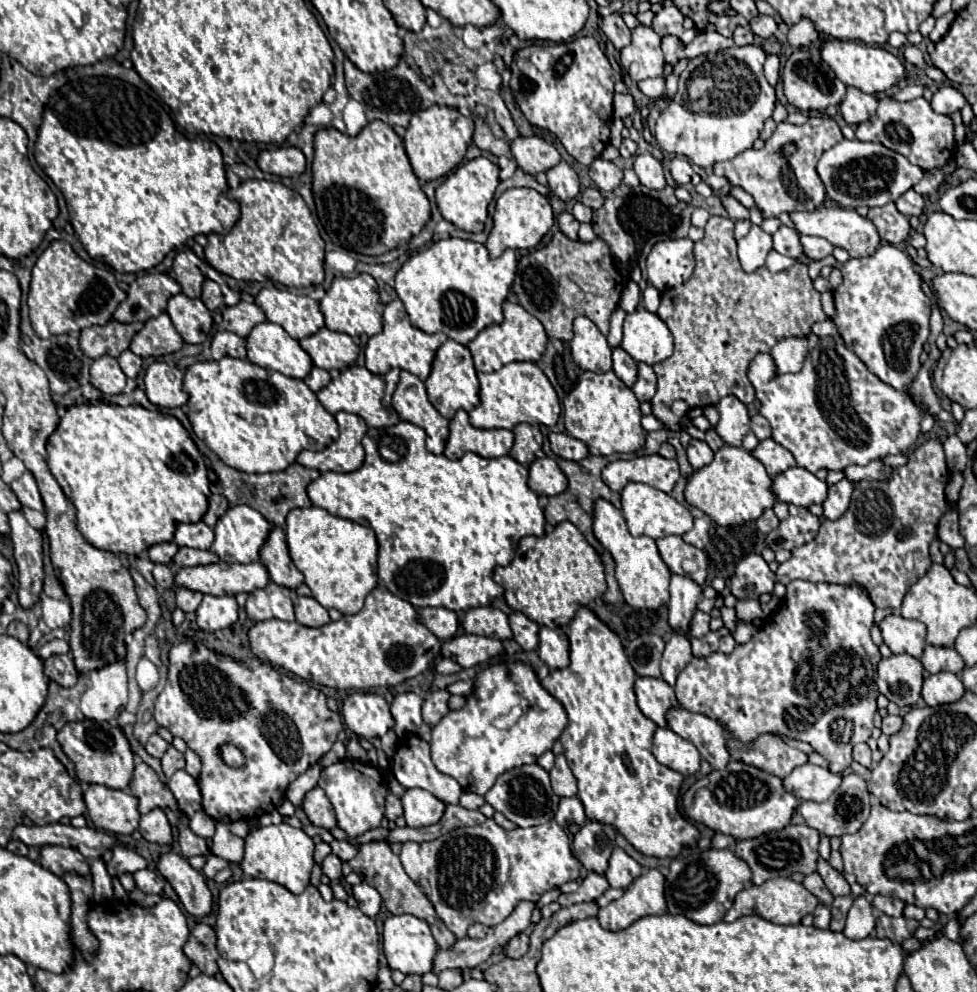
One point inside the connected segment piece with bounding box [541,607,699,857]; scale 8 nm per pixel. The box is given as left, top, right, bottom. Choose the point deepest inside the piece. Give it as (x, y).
(607, 741)

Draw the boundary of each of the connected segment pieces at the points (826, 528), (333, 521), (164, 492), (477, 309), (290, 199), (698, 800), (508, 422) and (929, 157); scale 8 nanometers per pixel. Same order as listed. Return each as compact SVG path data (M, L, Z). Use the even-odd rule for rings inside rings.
M927 441L917 447L909 455L909 463L905 467L893 469L889 481L859 481L855 483L855 491L851 497L851 505L847 513L837 521L823 519L817 537L793 549L793 557L779 565L777 581L789 585L795 579L811 581L811 583L835 583L835 585L861 585L867 589L875 607L891 607L895 611L901 609L901 601L911 585L927 569L931 567L929 545L937 539L937 523L941 515L947 511L945 501L945 485L949 481L949 469L943 455L943 445L939 441Z
M293 509L285 523L287 547L295 567L305 575L305 585L325 609L355 615L363 601L377 587L377 537L371 527L329 515L325 509Z
M73 405L49 437L47 453L53 477L77 509L77 529L97 549L139 555L153 545L173 541L173 531L179 523L199 523L207 513L209 479L203 455L173 415L149 411L141 405Z
M451 237L411 255L395 275L395 291L417 329L425 333L443 331L449 339L469 345L483 329L503 323L503 303L515 271L517 253L513 249L491 259L485 245Z
M241 181L229 197L241 205L241 217L227 235L207 235L207 263L223 275L243 281L275 281L289 289L321 285L325 279L325 241L301 195L273 181Z
M733 759L723 771L711 771L707 777L699 779L685 793L683 807L693 821L703 823L717 833L733 835L735 839L753 839L789 825L799 807L799 799L783 787L779 777Z
M509 363L495 373L479 373L481 405L469 413L469 421L477 429L515 429L519 423L553 427L561 413L559 397L547 375L535 363Z
M887 97L881 99L875 117L857 125L855 135L859 141L883 143L887 149L901 153L913 165L919 165L925 171L943 167L955 157L955 131L951 117L937 115L923 97L909 103L899 103Z

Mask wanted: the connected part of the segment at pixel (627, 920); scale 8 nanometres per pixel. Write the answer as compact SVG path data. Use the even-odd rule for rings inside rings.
M649 869L647 873L639 875L623 893L623 897L599 909L597 919L601 927L609 931L621 931L641 917L665 915L667 905L663 889L665 877L657 869Z

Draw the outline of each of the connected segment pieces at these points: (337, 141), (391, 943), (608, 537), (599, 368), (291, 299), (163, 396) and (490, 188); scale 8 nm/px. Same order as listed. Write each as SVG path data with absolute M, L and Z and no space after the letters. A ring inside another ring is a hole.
M373 121L369 123L357 137L349 137L345 133L339 133L337 129L329 127L329 129L323 129L315 135L315 161L313 161L313 195L315 195L315 205L317 205L317 217L321 221L321 225L325 227L327 235L331 237L333 243L339 241L339 245L347 251L353 251L353 253L361 253L361 255L383 255L391 249L395 249L399 243L403 241L409 241L411 237L419 235L421 229L431 221L431 205L429 205L429 199L427 195L423 193L421 189L421 183L417 179L417 175L413 173L413 167L409 163L409 157L405 153L405 147L403 147L403 139L393 131L391 125L383 123L383 121Z
M391 915L389 919L385 919L383 953L385 953L391 969L397 969L405 975L411 975L411 973L425 975L431 971L431 965L433 965L437 951L439 951L439 947L429 931L429 925L423 919L417 919L413 915Z
M601 499L595 503L595 521L593 521L593 533L601 541L601 545L613 555L615 559L615 577L623 591L625 601L635 609L659 609L661 605L669 603L669 581L671 571L667 565L663 565L663 559L659 557L657 545L651 537L631 537L627 531L627 523L623 519L623 513L615 509L609 501Z
M577 317L573 321L575 337L571 341L573 361L583 371L605 373L611 369L611 347L607 345L605 335L597 329L597 325L587 317Z
M265 287L255 297L255 305L263 309L271 323L281 325L297 341L315 335L321 327L325 327L319 303L307 295Z
M153 363L143 383L147 399L159 407L181 407L189 399L183 391L183 373L175 365Z
M477 157L473 161L463 163L461 167L457 167L437 187L437 191L435 191L437 209L441 211L443 219L451 221L455 227L459 227L463 231L479 233L479 231L485 229L485 221L487 221L487 215L489 215L487 209L489 209L489 203L495 197L497 185L499 185L499 167L485 157Z

